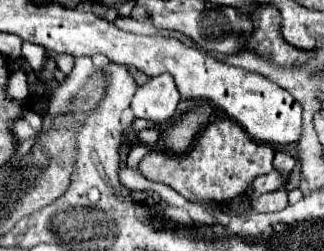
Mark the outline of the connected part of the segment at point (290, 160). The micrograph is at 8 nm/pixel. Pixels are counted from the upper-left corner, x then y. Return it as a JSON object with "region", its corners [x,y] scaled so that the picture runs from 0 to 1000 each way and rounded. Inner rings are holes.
{"region":[[[877,602],[852,610],[852,625],[846,625],[846,665],[852,665],[852,673],[864,673],[864,681],[877,681],[877,689],[895,689],[907,657],[914,657],[914,625],[901,625],[901,618],[877,610]]]}

